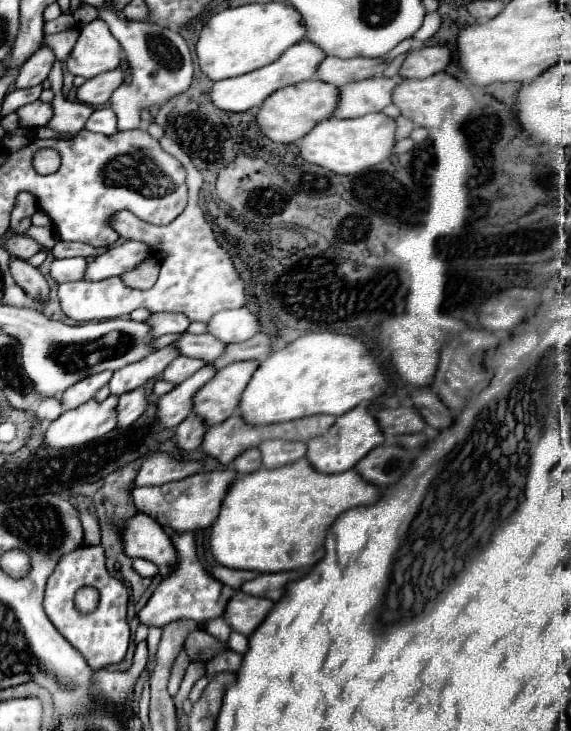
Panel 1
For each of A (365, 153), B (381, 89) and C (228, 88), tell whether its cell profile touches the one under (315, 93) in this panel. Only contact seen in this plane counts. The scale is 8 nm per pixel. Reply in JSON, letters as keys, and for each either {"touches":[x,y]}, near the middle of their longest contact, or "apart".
{"A":{"touches":[314,127]},"B":{"touches":[337,103]},"C":{"touches":[285,87]}}

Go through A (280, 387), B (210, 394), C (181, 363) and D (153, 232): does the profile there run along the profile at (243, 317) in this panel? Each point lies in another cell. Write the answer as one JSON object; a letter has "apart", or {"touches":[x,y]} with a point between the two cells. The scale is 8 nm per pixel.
{"A":"apart","B":"apart","C":"apart","D":{"touches":[226,309]}}

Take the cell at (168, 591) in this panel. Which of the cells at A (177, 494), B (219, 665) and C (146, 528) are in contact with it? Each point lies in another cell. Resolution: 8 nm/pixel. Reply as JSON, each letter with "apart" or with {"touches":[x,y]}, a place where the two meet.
{"A":{"touches":[176,530]},"B":"apart","C":{"touches":[174,549]}}

